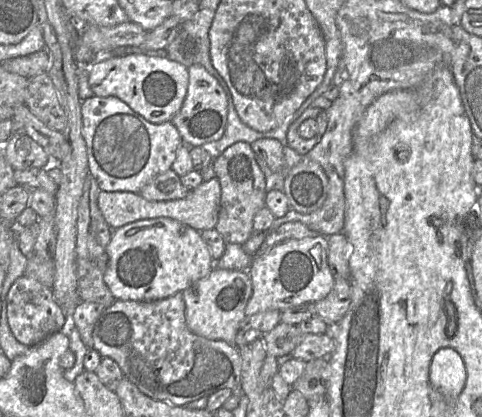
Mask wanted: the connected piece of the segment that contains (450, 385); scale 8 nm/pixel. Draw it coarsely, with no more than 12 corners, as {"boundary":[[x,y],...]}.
{"boundary":[[439,349],[430,379],[445,398],[456,400],[466,381],[460,354]]}

